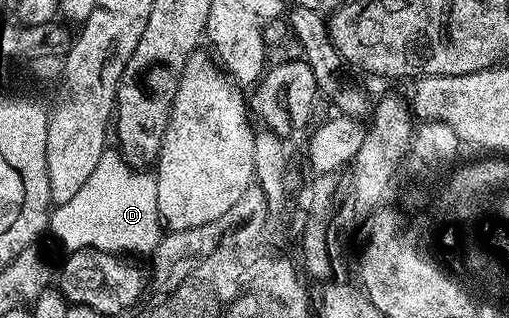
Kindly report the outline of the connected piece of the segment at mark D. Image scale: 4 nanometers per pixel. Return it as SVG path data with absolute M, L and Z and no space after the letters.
M108 148L76 194L51 211L49 233L69 253L90 248L114 255L146 254L159 246L164 233L157 191L157 180L153 173L134 169L117 149Z

